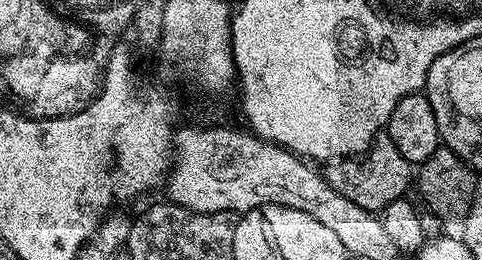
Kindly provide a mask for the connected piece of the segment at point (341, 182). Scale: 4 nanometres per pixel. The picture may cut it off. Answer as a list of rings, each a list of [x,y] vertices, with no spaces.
[[[385,135],[379,136],[374,144],[357,159],[335,159],[325,166],[326,182],[344,199],[352,199],[356,207],[371,211],[381,211],[388,203],[403,200],[407,196],[406,188],[412,185],[412,162],[400,155],[396,143]]]

